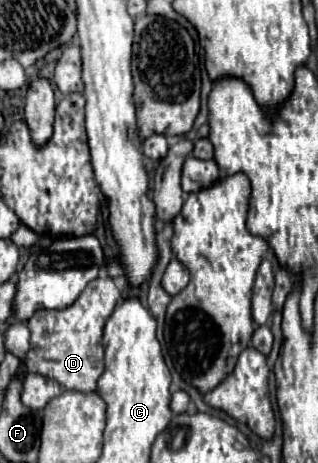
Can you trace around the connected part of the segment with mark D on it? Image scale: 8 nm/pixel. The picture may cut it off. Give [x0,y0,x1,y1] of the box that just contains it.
[25,277,121,393]

